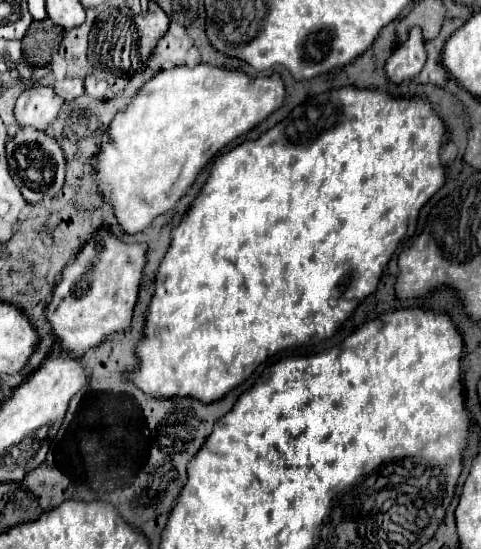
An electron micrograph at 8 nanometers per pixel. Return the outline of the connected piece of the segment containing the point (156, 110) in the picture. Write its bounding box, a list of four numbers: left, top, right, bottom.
[96,64,284,234]

